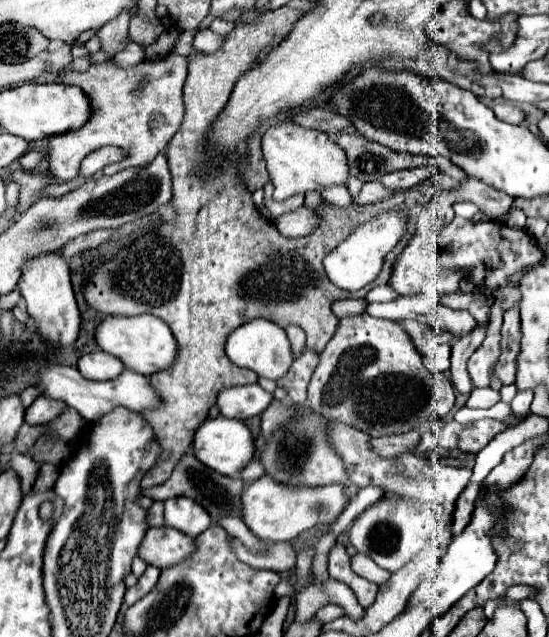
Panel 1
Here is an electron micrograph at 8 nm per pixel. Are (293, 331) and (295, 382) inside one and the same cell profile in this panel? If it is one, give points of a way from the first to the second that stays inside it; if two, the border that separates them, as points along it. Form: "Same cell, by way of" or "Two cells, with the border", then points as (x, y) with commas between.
Two cells, with the border (293, 359), (298, 359), (303, 354), (303, 351), (307, 349)

